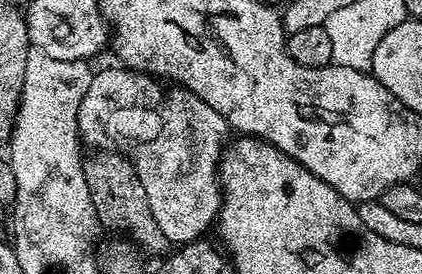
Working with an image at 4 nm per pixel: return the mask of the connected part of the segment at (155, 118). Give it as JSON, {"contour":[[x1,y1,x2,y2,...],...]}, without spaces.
{"contour":[[114,67,115,69,103,69,91,82,85,85,85,99,81,99,81,111,79,112,79,136,84,146,92,145,90,148,95,151,114,151,129,155,135,163,135,170,141,180,145,191,153,202,155,218,161,227,161,231,165,231,165,239,172,246,178,247,187,245,191,241,198,241,204,236,203,233,207,228,216,224,219,216,219,208,223,206,223,190,221,188,221,178,219,176,219,163,223,159,223,151,228,144,229,126,226,119,221,115,217,115,217,111,213,111,213,107,209,107,209,103,205,103,205,99,201,99,197,95,193,95,193,91,182,89,180,85,172,85,164,83,162,80,156,79,150,73,136,73,133,69,125,69,122,67]]}

